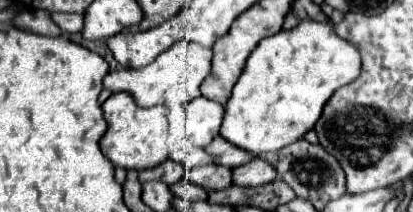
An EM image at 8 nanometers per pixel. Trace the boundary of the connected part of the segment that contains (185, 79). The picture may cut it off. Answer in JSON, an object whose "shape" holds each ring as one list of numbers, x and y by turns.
{"shape":[[179,41,173,47,169,47,165,53,161,53,153,63,149,63,141,69,119,69,119,71,107,73,103,79,103,87,111,93,117,93,117,91,129,93,139,107,166,106,169,110,169,158,177,163,182,163,186,169,191,169,193,167,185,165,186,162,180,160,182,153,183,158,181,159,185,161,188,144,197,147,187,139,187,133,185,133,185,105,202,96,199,85,209,75,209,71,211,71,211,49,205,49,197,43]]}

